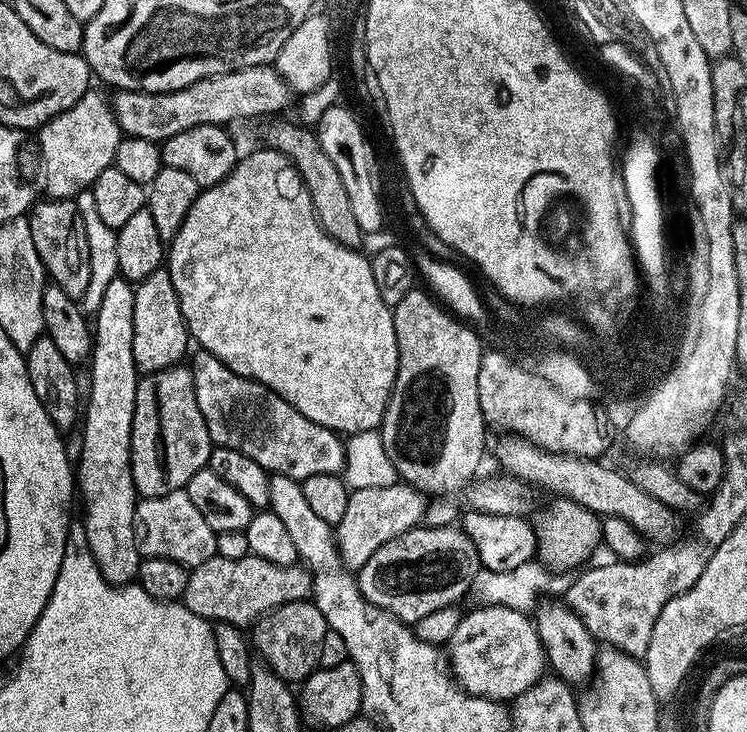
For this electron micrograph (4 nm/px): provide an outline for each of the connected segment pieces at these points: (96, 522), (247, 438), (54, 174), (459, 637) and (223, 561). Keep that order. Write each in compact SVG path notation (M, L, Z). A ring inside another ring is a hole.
M117 274L114 282L106 286L102 294L102 306L94 313L94 335L92 337L92 355L90 365L92 364L92 385L86 388L86 407L82 412L82 428L84 424L84 436L80 445L80 455L74 464L74 484L78 489L78 500L84 503L84 520L82 527L86 530L88 539L88 549L92 552L92 557L96 559L96 564L100 568L100 573L111 582L113 586L119 586L136 580L136 571L140 569L140 547L136 545L136 506L138 497L136 487L132 481L132 467L130 466L130 434L132 433L132 423L134 422L134 398L136 397L136 381L138 373L136 363L134 362L134 294L136 293L133 281L125 280L123 276Z
M203 350L191 353L192 385L198 410L206 422L213 445L238 450L246 458L254 458L272 476L285 476L294 481L314 474L340 474L344 471L345 441L331 428L310 422L290 402L257 380L239 376L214 354Z
M100 92L77 95L69 108L57 111L57 116L45 119L38 129L40 156L44 159L44 188L54 200L71 200L91 189L102 170L113 167L114 150L122 133L111 103Z
M485 604L473 608L473 612L465 611L461 615L446 645L451 675L469 696L512 702L538 683L546 672L544 648L536 625L525 613L504 605Z
M251 554L242 558L214 555L189 571L182 602L203 620L230 623L244 630L272 609L305 599L311 590L312 574L303 566L278 566Z

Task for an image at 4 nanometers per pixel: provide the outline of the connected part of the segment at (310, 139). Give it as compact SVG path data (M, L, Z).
M272 118L265 123L269 124L264 128L263 143L274 151L282 153L298 170L310 194L310 202L314 206L314 214L322 230L326 230L326 234L330 234L334 242L347 248L359 249L360 243L366 240L366 234L362 226L358 226L358 218L354 218L354 210L350 207L346 186L342 183L342 177L338 175L338 169L334 166L333 160L326 155L326 150L322 150L322 142L318 142L315 131L311 127L295 119L294 121L280 119L284 118Z

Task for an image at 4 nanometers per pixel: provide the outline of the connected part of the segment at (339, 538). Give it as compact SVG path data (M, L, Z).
M397 482L392 486L375 486L349 491L346 515L342 517L342 522L334 528L336 551L340 553L340 563L349 570L359 570L366 562L370 562L370 558L382 546L399 541L402 534L417 527L425 519L426 503L424 504L424 500L426 501L425 493L403 482Z

